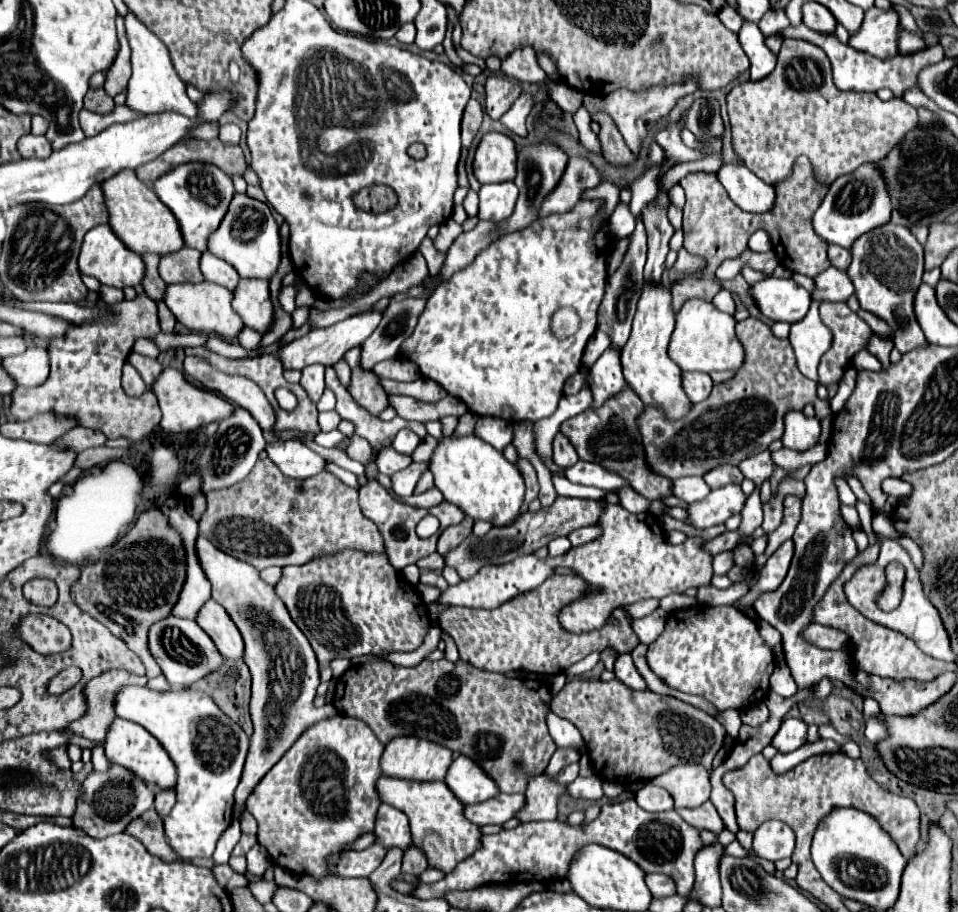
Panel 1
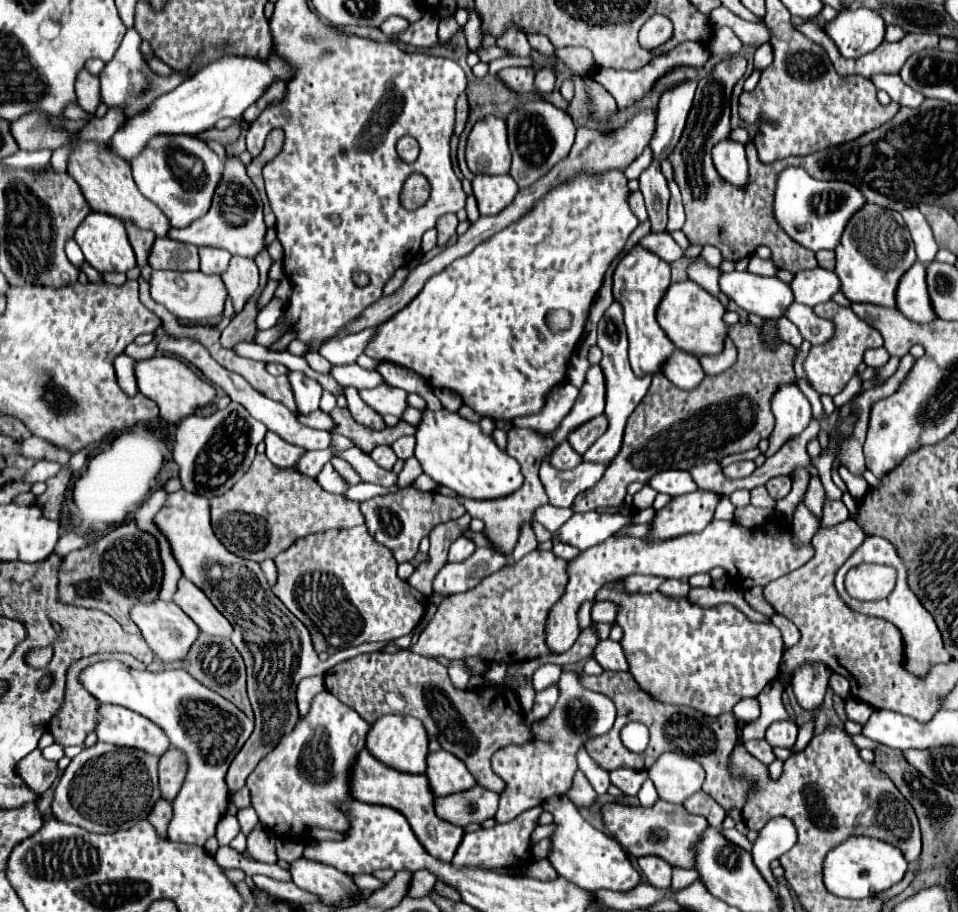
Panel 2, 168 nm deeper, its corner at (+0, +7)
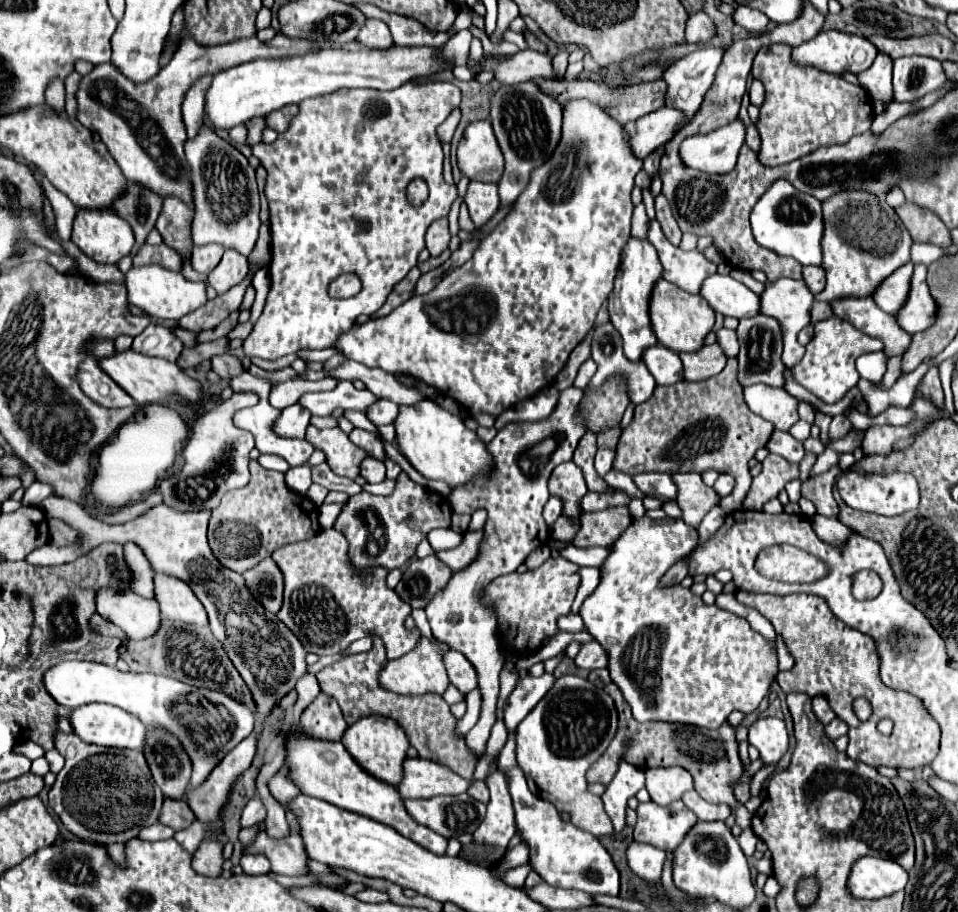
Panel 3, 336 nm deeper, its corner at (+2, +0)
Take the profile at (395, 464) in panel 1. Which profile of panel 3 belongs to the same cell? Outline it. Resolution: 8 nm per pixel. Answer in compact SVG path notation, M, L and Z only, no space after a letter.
M366 458L366 462L362 462L362 476L368 482L382 482L386 480L386 466L382 460L376 458Z

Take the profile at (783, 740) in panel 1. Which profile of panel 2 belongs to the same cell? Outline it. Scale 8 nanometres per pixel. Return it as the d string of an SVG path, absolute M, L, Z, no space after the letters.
M774 721L766 729L766 741L772 747L790 749L796 743L796 735L798 735L798 727L794 721Z

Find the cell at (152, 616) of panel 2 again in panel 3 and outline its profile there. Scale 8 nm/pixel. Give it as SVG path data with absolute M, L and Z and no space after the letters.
M100 590L96 610L100 616L120 626L130 640L156 636L162 622L158 602L146 600L134 592L114 594L114 590Z

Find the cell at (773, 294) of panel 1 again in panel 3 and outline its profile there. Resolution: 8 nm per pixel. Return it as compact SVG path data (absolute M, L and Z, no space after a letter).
M710 276L702 286L702 298L724 316L752 318L760 312L760 296L732 276Z

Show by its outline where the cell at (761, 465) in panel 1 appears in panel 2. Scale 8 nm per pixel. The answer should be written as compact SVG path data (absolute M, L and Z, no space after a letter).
M738 461L738 463L732 463L732 465L724 467L724 475L728 479L742 479L742 477L752 475L754 469L756 469L754 461Z

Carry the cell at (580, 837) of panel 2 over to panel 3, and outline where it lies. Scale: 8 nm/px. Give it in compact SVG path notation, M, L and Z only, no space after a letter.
M514 732L508 734L506 746L502 748L500 758L498 758L498 766L502 766L506 774L510 774L510 794L512 794L514 810L516 810L516 828L522 834L522 840L528 842L530 846L530 866L550 886L584 890L588 894L618 896L620 894L620 874L608 850L600 844L600 840L592 836L590 832L584 832L576 828L574 824L560 820L558 810L552 808L554 806L552 802L546 802L528 790L526 778L522 778L522 772L518 770L518 766L514 766L514 758L516 758L514 736L516 736Z

